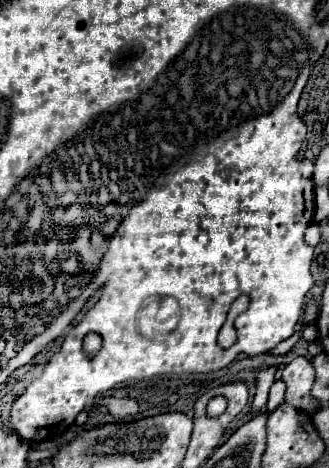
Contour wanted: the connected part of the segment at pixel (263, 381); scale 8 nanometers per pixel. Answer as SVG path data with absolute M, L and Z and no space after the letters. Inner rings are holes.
M270 366L266 370L262 370L258 376L256 376L256 394L254 394L254 400L252 400L252 410L254 412L260 412L264 406L266 406L266 400L268 400L268 390L274 382L274 374L276 374L278 366Z

